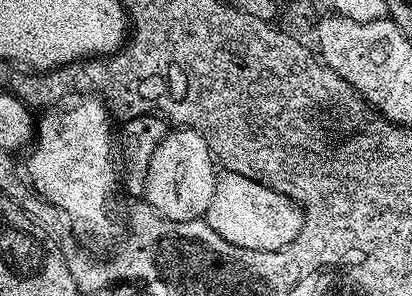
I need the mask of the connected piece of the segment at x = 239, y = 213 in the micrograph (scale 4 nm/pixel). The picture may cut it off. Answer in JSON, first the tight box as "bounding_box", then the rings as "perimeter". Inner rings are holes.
{"bounding_box":[203,171,305,251],"perimeter":[[[225,171],[218,176],[211,207],[207,207],[203,219],[214,238],[251,251],[275,251],[287,247],[299,235],[305,212],[287,195],[255,183],[255,179],[247,179],[247,175]]]}

